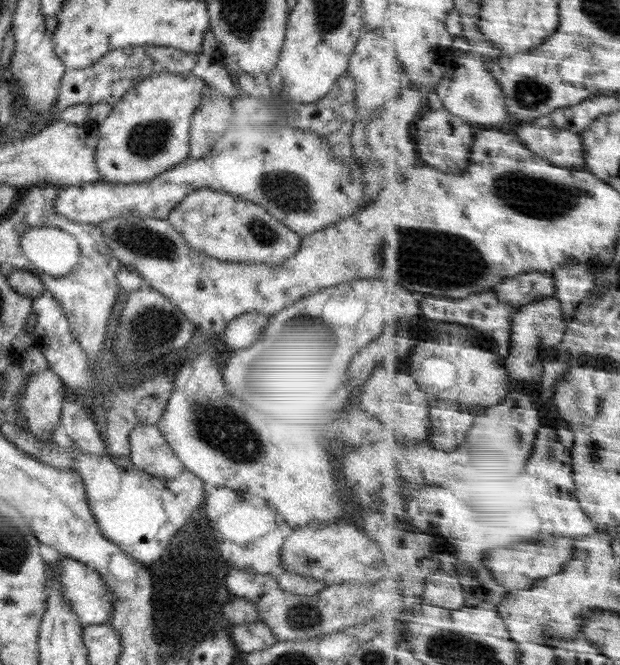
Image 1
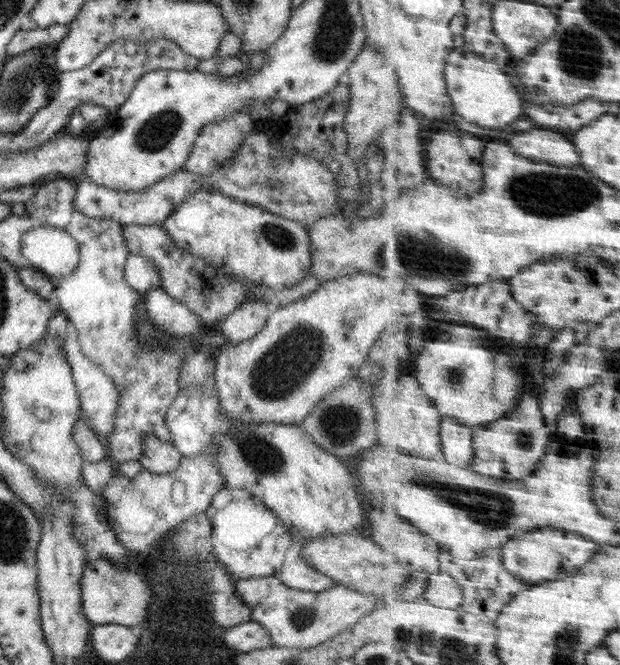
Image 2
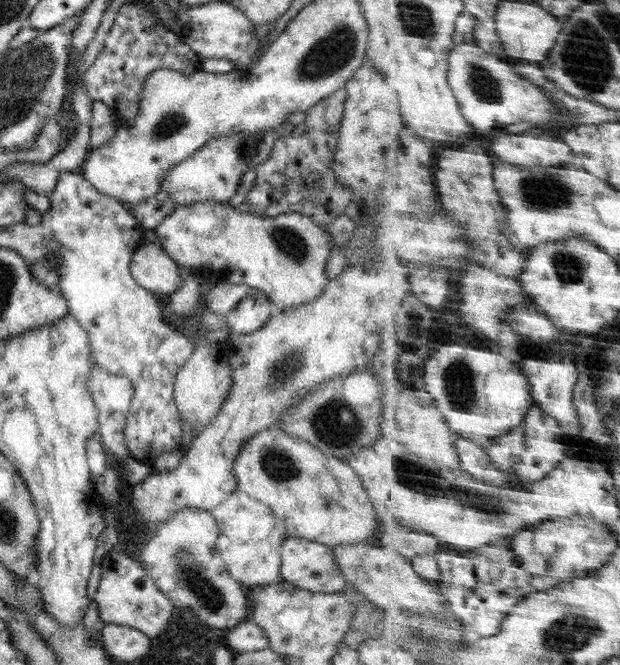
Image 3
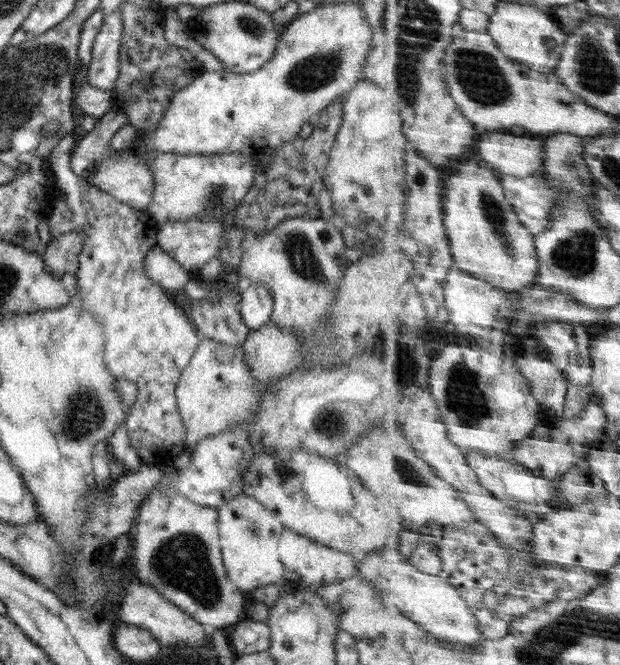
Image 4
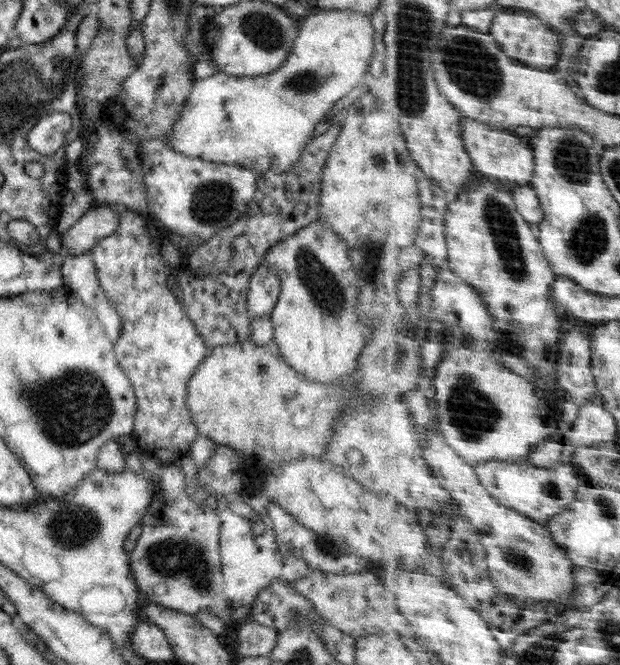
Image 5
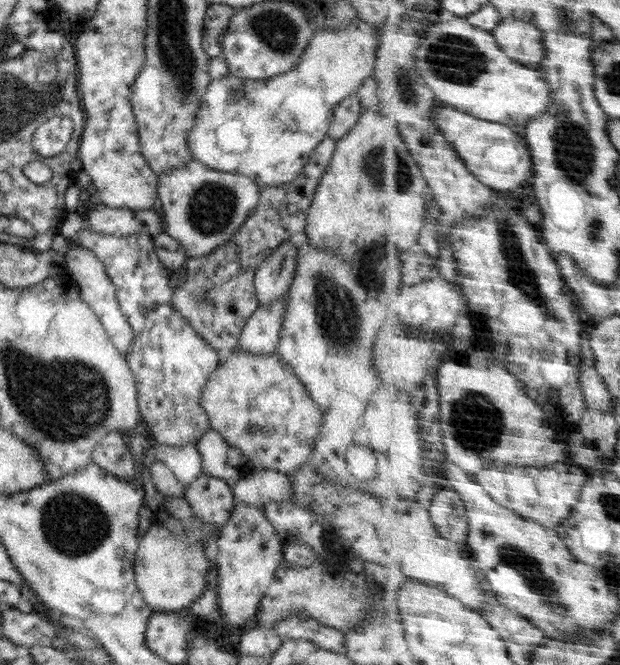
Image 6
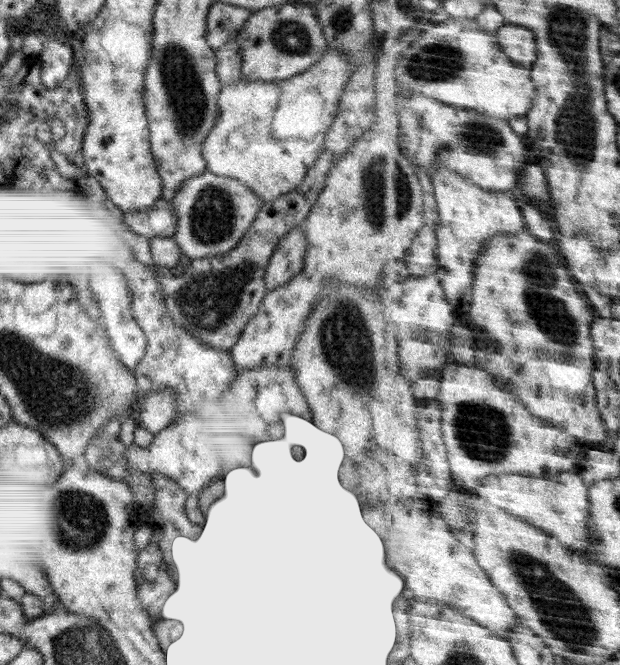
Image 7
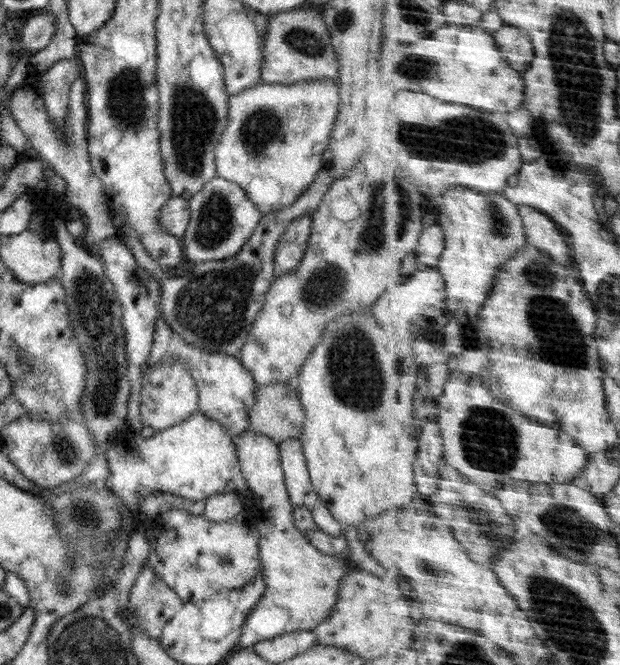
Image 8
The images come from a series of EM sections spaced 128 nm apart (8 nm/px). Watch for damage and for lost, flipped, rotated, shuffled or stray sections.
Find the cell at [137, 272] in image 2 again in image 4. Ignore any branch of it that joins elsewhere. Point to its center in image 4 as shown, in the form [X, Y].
[163, 270]

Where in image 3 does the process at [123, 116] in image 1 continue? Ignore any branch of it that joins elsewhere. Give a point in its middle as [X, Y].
[176, 114]

